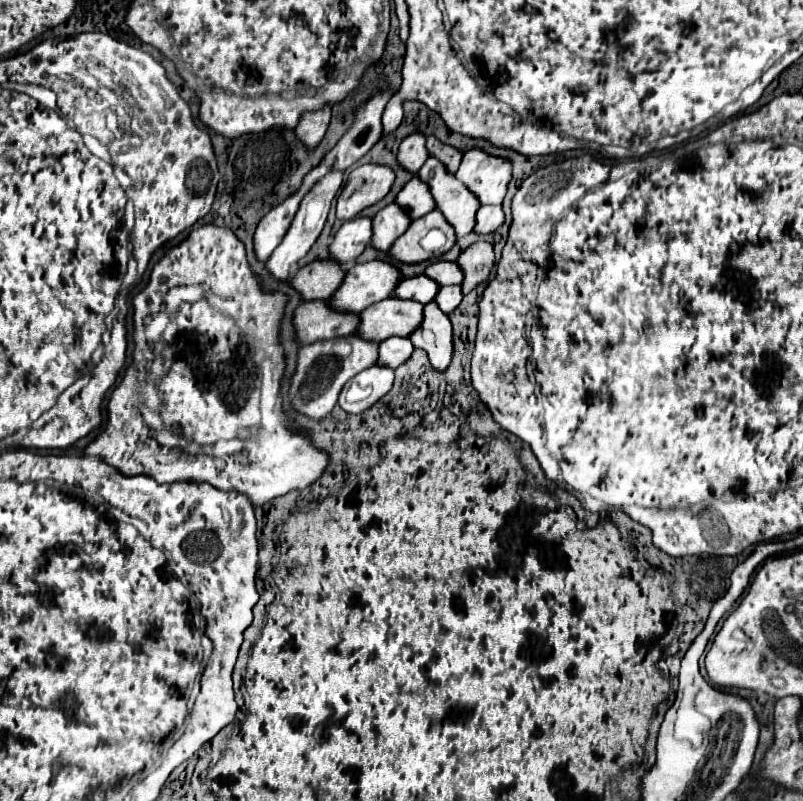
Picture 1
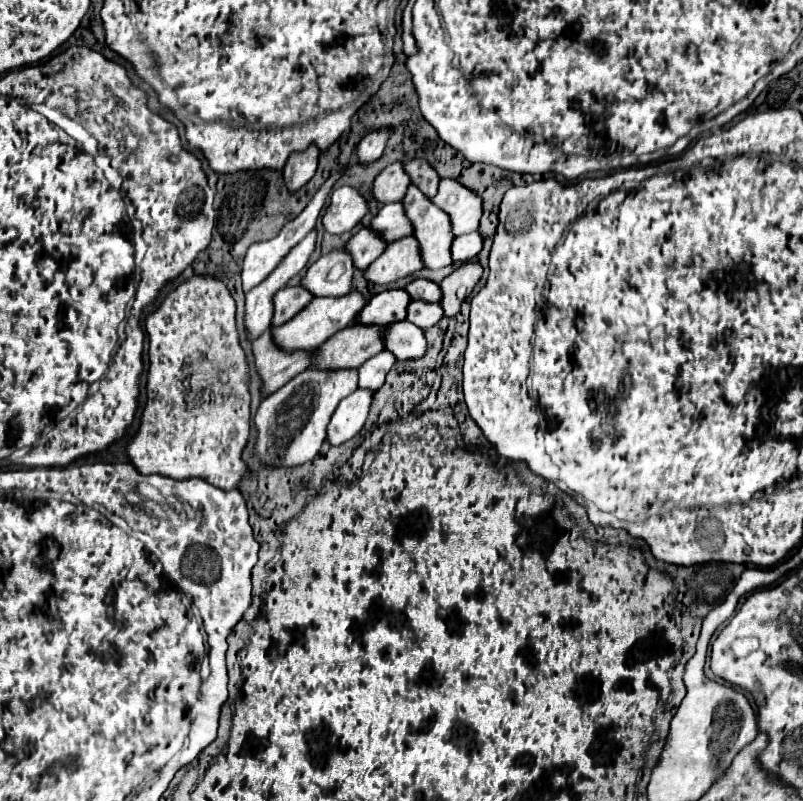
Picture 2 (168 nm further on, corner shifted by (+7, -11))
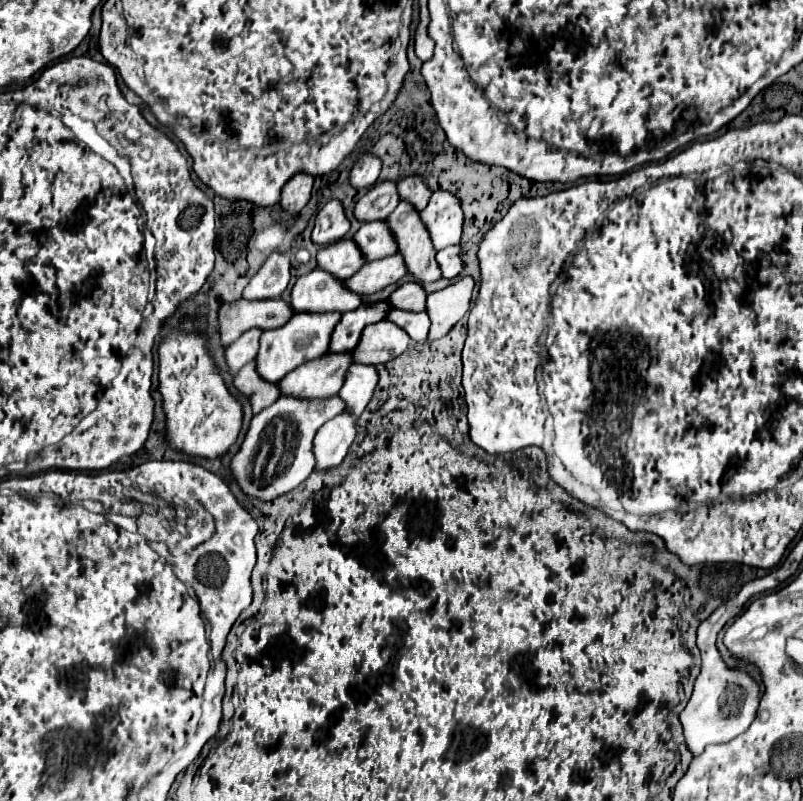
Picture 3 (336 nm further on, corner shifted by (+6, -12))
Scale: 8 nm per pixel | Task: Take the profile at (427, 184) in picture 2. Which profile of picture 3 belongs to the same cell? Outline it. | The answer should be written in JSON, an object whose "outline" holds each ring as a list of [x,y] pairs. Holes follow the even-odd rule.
{"outline":[[[409,175],[409,177],[401,179],[397,183],[397,191],[399,191],[401,199],[413,203],[413,207],[417,211],[421,211],[429,203],[429,197],[431,197],[431,189],[425,185],[421,175]]]}

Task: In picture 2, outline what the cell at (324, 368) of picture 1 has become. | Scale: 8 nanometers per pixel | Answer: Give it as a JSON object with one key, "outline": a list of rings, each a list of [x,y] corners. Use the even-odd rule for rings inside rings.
{"outline":[[[304,370],[292,382],[282,386],[278,392],[270,394],[260,402],[254,426],[256,426],[256,444],[254,456],[264,466],[282,466],[294,468],[302,466],[316,458],[320,446],[326,438],[326,426],[342,398],[352,394],[358,388],[358,372],[356,370]]]}

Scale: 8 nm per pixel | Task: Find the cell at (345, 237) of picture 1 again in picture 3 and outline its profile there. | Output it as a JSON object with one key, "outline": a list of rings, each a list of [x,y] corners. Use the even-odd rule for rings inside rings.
{"outline":[[[317,267],[311,273],[301,275],[297,279],[289,303],[295,309],[295,313],[299,311],[345,313],[357,309],[361,305],[361,297],[355,291],[351,291],[343,279],[337,279],[335,275]]]}

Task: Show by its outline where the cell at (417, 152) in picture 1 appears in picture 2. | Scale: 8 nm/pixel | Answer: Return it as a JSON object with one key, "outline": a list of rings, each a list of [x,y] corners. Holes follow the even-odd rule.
{"outline":[[[394,162],[386,166],[374,180],[372,184],[372,198],[380,204],[390,204],[390,202],[400,202],[406,194],[406,188],[410,184],[408,174],[404,172],[400,162]]]}

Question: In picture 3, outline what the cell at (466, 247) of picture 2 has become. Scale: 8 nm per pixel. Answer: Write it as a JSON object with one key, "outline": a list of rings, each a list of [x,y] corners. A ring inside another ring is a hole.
{"outline":[[[451,245],[451,247],[445,247],[445,249],[437,251],[437,263],[443,271],[443,277],[447,277],[447,279],[457,277],[465,269],[465,263],[463,263],[459,253],[461,253],[459,245]]]}

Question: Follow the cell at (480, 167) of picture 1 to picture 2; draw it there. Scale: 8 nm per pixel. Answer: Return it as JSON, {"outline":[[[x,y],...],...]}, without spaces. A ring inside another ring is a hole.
{"outline":[[[440,180],[438,194],[432,202],[450,216],[454,236],[476,232],[482,216],[482,200],[476,192],[464,188],[456,180]]]}

